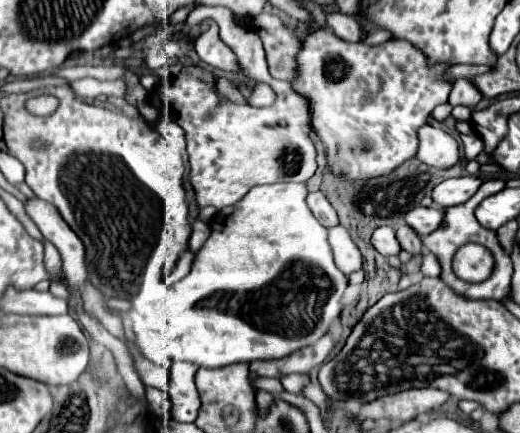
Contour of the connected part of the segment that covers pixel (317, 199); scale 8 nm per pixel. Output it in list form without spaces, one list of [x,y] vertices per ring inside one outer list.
[[[316,191],[316,193],[308,195],[308,207],[314,213],[314,217],[320,221],[320,225],[324,225],[326,229],[338,225],[336,211],[334,211],[332,203],[328,201],[328,197],[322,191]]]

